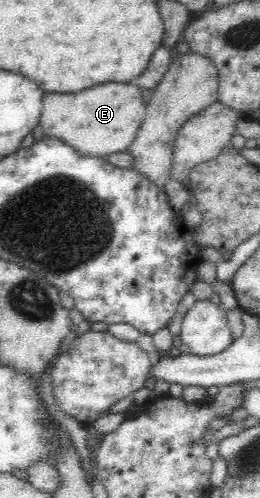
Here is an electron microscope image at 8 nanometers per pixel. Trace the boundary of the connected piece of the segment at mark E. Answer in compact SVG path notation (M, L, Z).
M107 82L75 94L45 94L38 124L47 136L61 138L77 152L92 156L107 156L123 152L135 140L135 134L146 114L142 88L135 84Z

